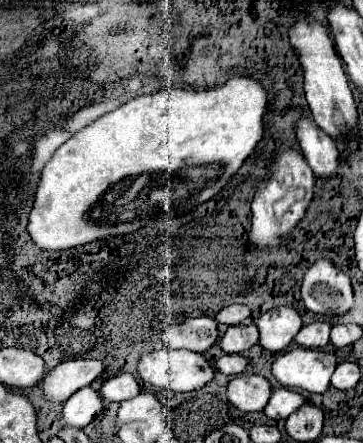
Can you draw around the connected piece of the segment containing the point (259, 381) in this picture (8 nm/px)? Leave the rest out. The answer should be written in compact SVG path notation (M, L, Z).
M252 373L232 377L226 387L228 403L244 413L262 411L262 407L270 399L270 393L272 393L272 387L268 379L264 379L262 375L252 375Z

